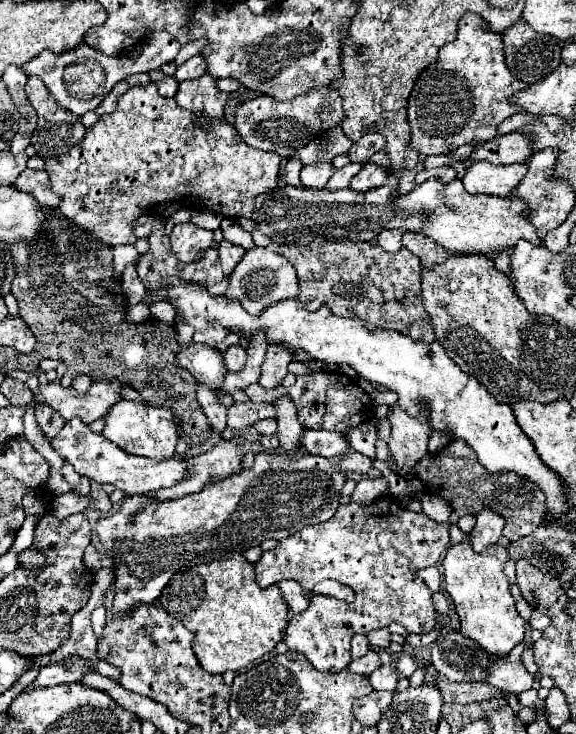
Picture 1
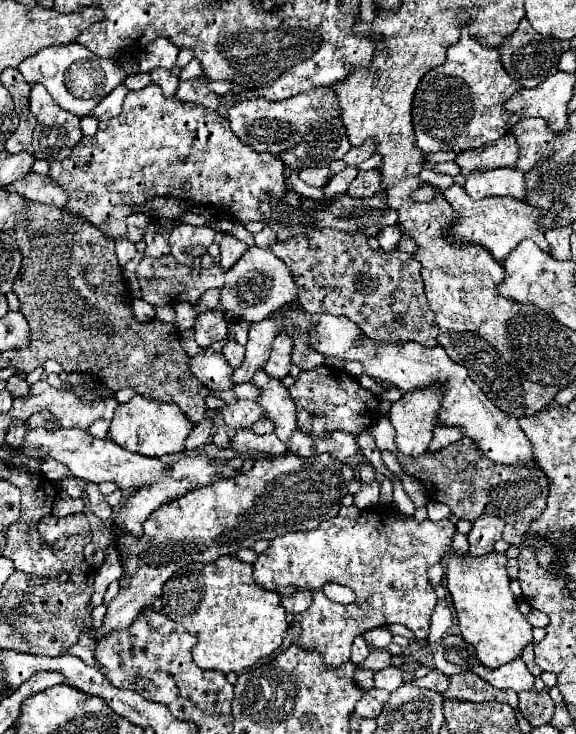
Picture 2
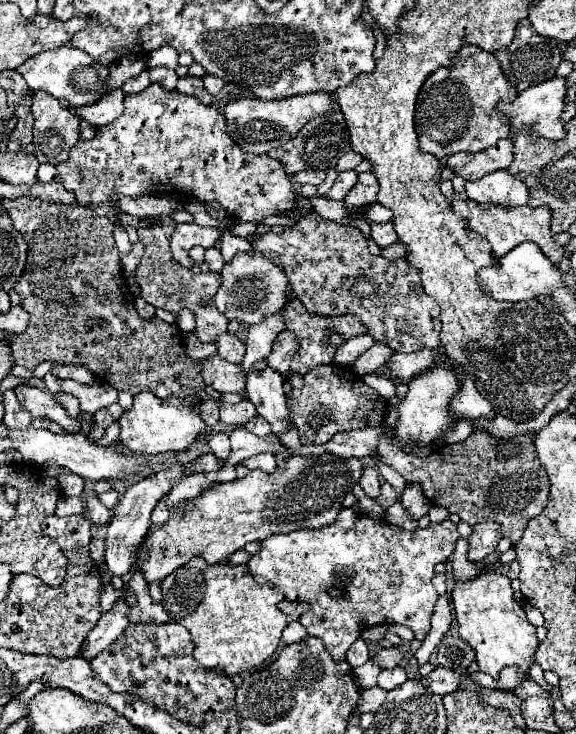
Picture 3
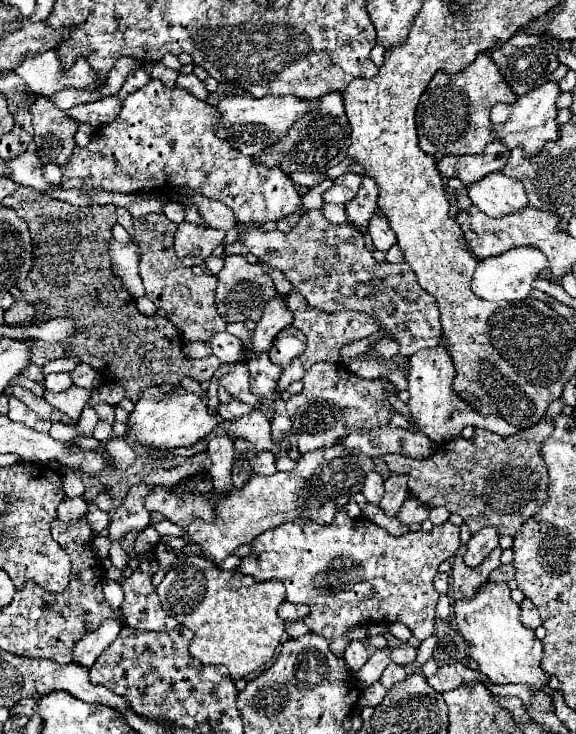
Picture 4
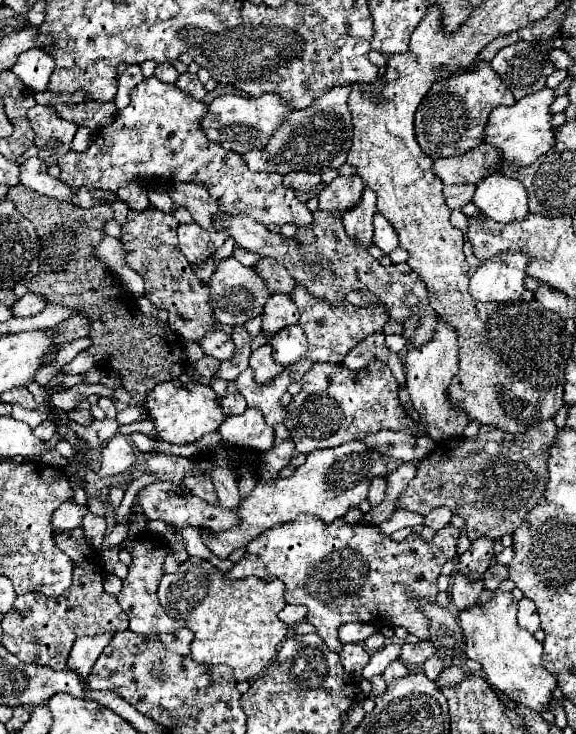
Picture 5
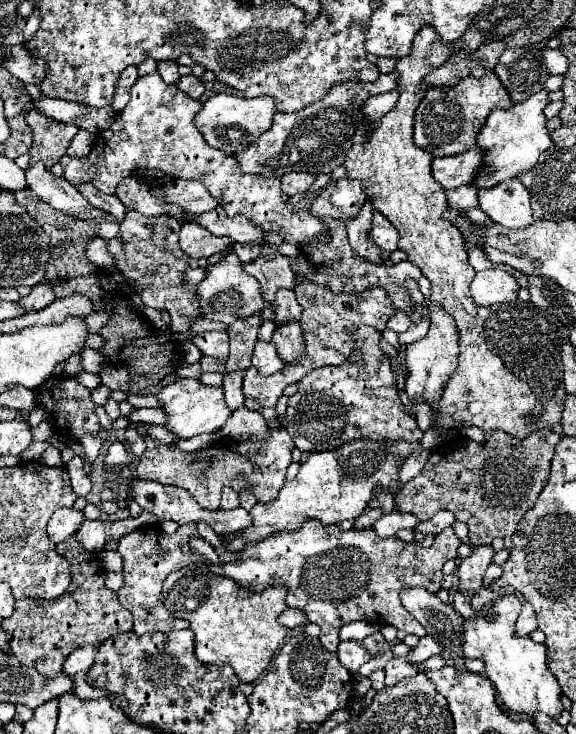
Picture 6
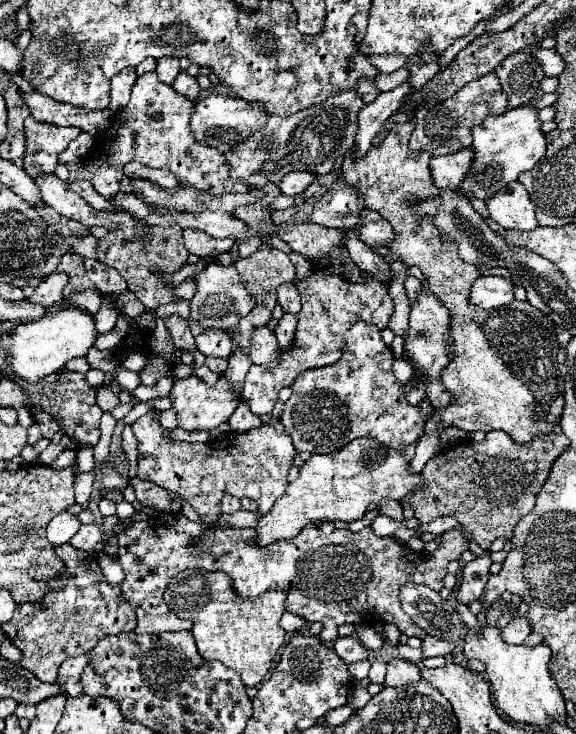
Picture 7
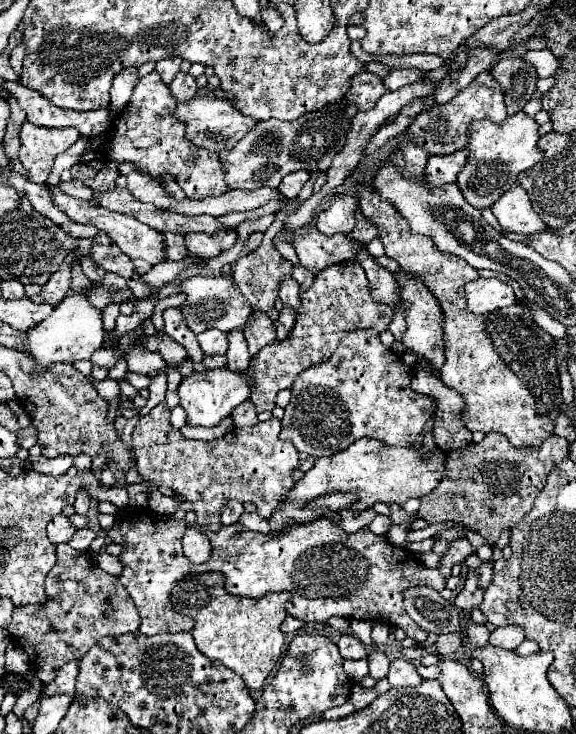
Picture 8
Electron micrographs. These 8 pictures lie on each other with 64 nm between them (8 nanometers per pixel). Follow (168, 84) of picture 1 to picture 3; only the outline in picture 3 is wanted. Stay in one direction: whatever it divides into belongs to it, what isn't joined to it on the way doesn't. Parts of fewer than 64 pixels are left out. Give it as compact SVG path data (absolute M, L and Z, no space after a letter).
M156 66L156 68L150 70L150 80L162 84L166 90L174 90L174 88L176 88L176 80L178 80L178 76L176 76L176 72L170 70L170 68Z

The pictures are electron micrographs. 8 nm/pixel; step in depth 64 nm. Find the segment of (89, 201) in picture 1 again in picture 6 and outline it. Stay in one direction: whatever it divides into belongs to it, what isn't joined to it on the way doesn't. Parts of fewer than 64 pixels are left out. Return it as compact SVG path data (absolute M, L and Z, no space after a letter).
M158 72L138 78L132 86L130 102L116 116L112 126L100 134L98 146L94 146L86 158L64 156L60 160L66 172L64 178L74 186L90 182L104 194L116 194L120 180L128 178L134 170L164 170L174 178L202 182L208 192L222 202L230 216L246 216L266 234L276 232L298 248L320 242L318 236L328 234L328 228L324 228L324 224L310 212L294 210L294 206L286 204L288 196L280 190L280 178L242 174L232 156L228 160L228 154L204 144L194 126L194 116L200 106L198 100L192 100L174 84L164 84Z

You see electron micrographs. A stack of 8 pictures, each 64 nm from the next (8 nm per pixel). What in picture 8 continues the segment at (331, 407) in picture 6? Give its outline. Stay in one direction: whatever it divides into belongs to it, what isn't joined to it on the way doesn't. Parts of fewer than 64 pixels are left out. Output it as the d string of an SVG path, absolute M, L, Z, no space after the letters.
M374 330L366 332L348 332L336 348L332 360L310 366L300 372L292 384L292 400L284 410L280 440L288 440L296 446L298 452L304 452L312 458L332 456L362 436L382 440L390 446L410 446L424 432L426 422L434 416L434 400L426 394L414 392L410 388L414 370L402 364L402 358L394 354L392 348L386 348Z

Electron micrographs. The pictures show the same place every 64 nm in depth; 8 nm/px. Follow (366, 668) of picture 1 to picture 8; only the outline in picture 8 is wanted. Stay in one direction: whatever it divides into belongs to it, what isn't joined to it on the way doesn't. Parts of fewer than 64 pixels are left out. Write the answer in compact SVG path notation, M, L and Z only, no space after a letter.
M462 628L456 632L456 634L442 634L438 638L438 654L442 656L450 656L454 654L460 646L462 646L462 640L464 640L464 634L462 634Z

